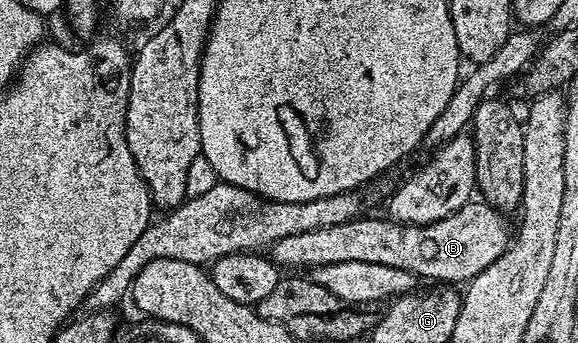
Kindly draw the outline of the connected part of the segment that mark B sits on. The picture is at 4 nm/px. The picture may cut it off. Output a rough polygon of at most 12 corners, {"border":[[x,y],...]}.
{"border":[[483,200],[427,226],[389,217],[287,236],[279,267],[388,264],[465,284],[512,241]]}

